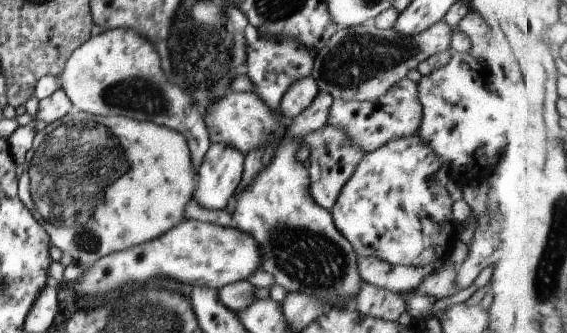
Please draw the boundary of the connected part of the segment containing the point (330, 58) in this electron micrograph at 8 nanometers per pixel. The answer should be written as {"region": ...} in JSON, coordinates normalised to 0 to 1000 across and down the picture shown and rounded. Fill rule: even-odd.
{"region":[[[785,60],[774,63],[739,105],[707,105],[695,84],[672,90],[658,66],[637,72],[619,87],[600,87],[580,117],[580,129],[554,171],[554,195],[549,228],[561,249],[561,264],[577,273],[591,300],[608,303],[651,303],[675,291],[693,255],[718,234],[718,219],[737,207],[739,189],[783,153],[795,153],[795,99],[801,84],[794,81]]]}

